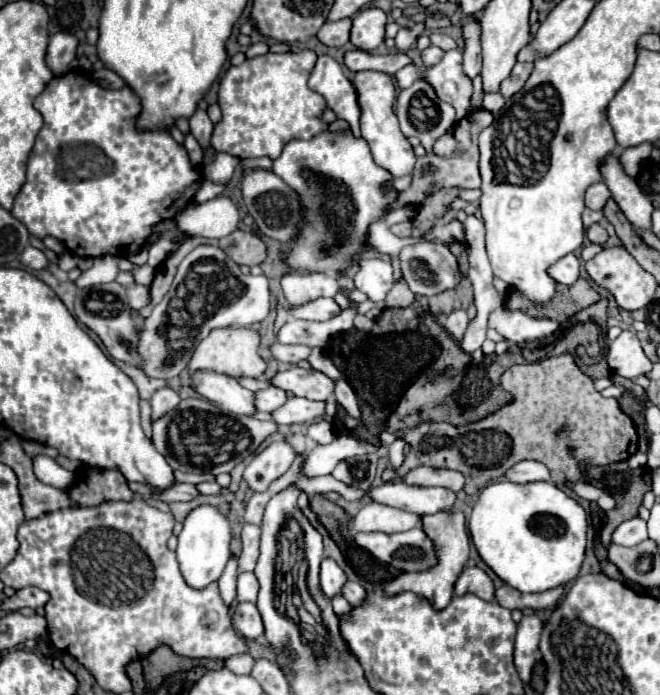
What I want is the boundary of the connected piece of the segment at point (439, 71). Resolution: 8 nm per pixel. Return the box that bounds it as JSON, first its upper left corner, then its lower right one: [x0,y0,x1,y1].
[424,51,472,121]

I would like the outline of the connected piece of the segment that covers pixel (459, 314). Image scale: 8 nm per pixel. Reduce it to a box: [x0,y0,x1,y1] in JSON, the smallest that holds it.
[446,311,468,343]

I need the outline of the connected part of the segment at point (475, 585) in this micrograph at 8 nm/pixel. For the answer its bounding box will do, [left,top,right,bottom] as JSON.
[454,567,494,601]

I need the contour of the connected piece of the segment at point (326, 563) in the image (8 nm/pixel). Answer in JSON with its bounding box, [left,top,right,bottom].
[320,559,348,597]

